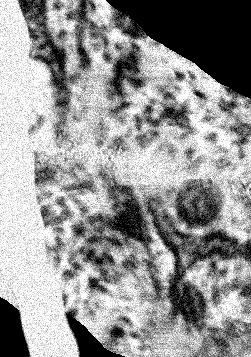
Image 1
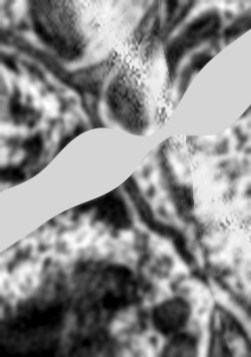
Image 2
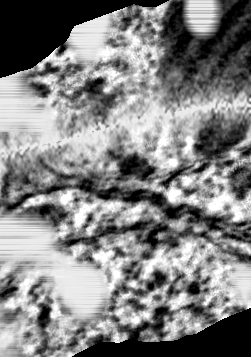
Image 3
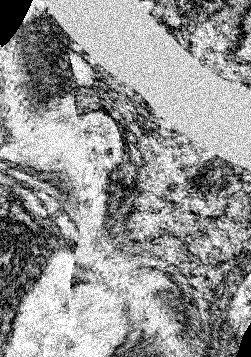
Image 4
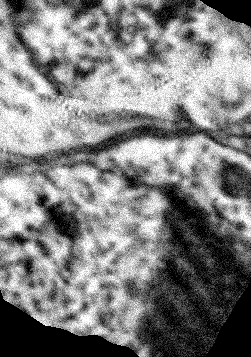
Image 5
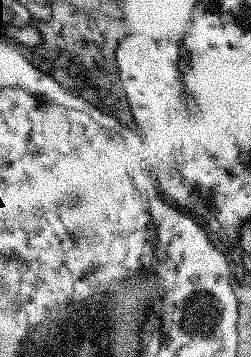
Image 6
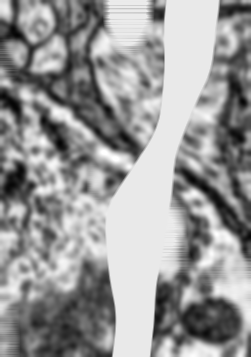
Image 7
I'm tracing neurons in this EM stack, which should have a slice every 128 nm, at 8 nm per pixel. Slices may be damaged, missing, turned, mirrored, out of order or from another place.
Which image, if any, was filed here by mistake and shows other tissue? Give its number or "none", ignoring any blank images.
4

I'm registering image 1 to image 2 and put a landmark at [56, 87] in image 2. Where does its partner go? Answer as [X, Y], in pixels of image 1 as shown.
[165, 287]

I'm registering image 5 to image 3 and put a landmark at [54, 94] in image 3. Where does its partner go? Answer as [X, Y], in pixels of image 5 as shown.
[25, 240]

